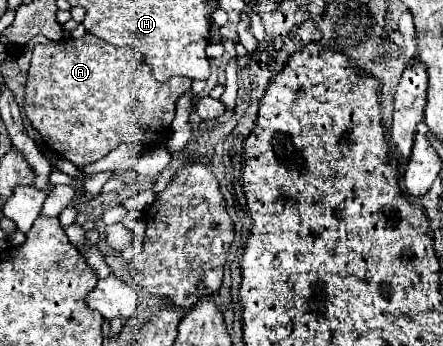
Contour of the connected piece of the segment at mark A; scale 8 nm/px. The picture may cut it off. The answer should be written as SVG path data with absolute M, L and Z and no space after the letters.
M86 32L78 40L62 38L58 42L34 46L26 82L24 114L54 154L70 160L78 170L82 170L84 166L98 162L124 142L142 148L148 144L150 148L164 144L172 134L170 126L176 116L176 102L190 88L190 84L192 80L180 76L168 80L166 84L158 84L158 80L154 80L152 76L150 66L144 62L144 56L136 48L112 46Z

